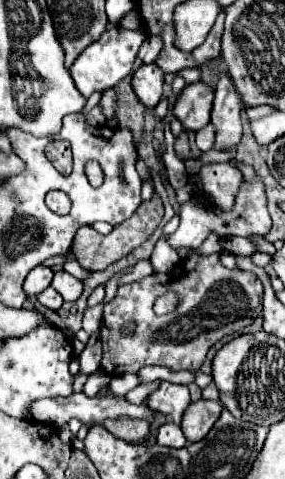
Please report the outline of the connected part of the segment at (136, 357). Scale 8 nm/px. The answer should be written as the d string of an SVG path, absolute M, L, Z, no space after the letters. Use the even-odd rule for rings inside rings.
M218 254L212 256L196 256L194 258L186 258L186 262L178 262L178 266L172 272L160 274L154 272L138 282L132 284L124 284L118 288L116 296L112 302L108 302L104 306L104 326L102 326L102 340L104 340L104 356L102 356L102 370L108 376L118 376L124 372L138 372L144 366L168 366L172 370L190 370L196 372L208 350L224 336L234 334L238 330L242 330L244 326L252 324L256 320L256 308L258 308L258 316L262 312L262 282L258 280L256 274L252 272L244 272L244 270L228 270L220 264ZM174 290L180 296L180 306L176 312L166 314L166 316L156 316L152 310L152 304L158 296L162 296L164 292ZM126 322L134 322L136 330L132 336L122 336L120 328Z

